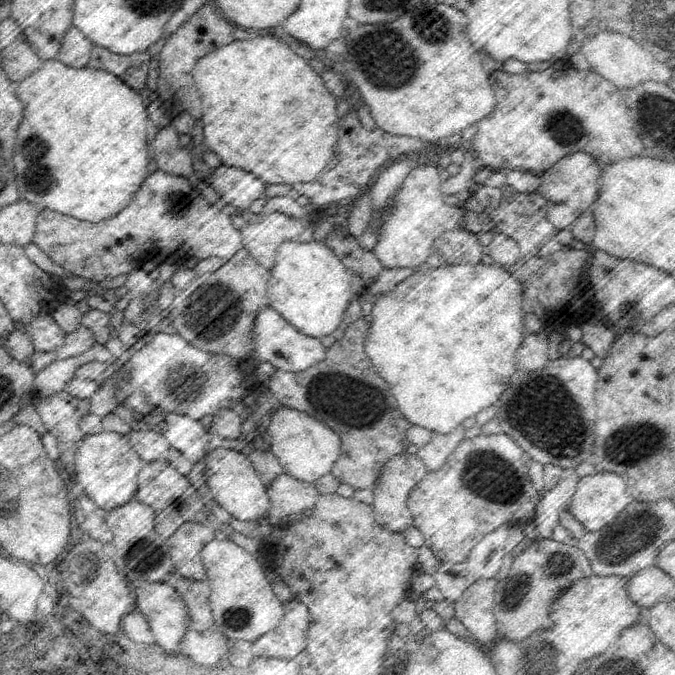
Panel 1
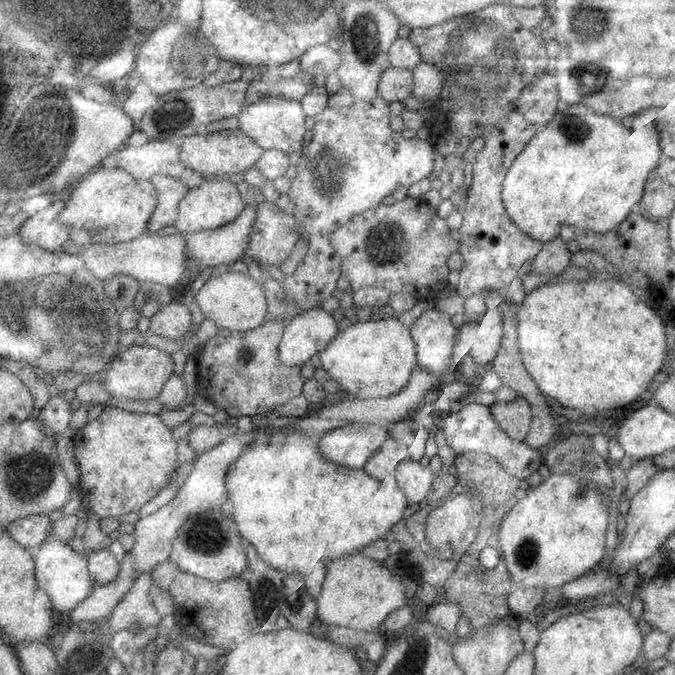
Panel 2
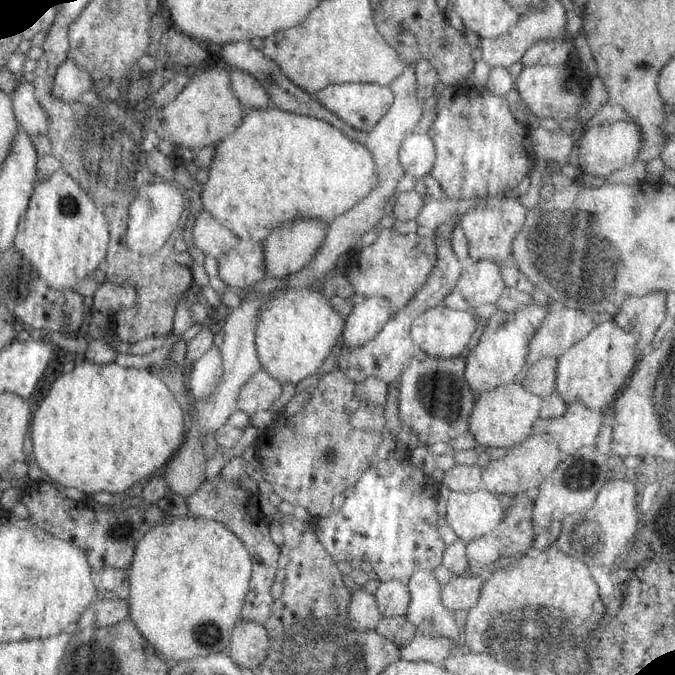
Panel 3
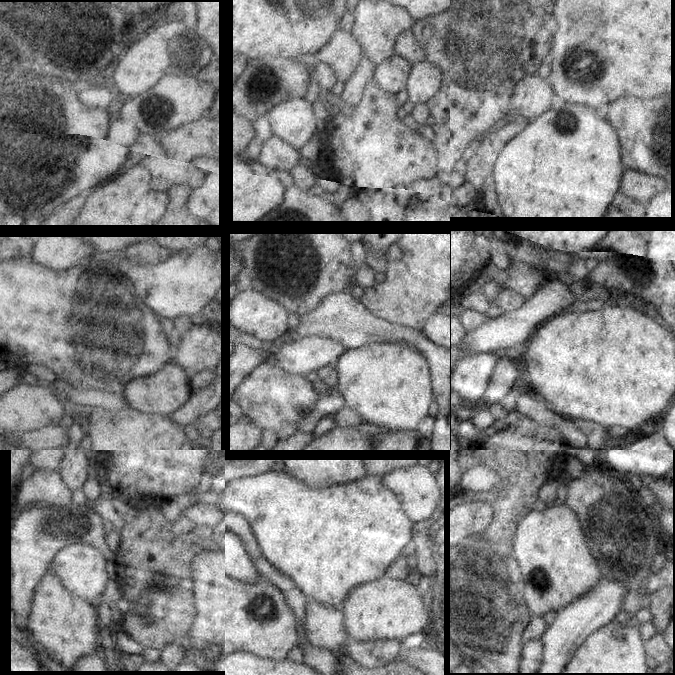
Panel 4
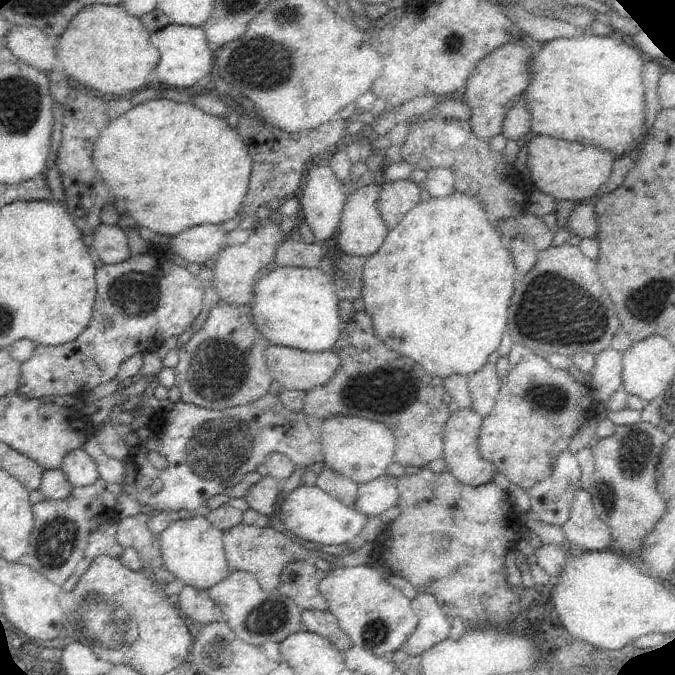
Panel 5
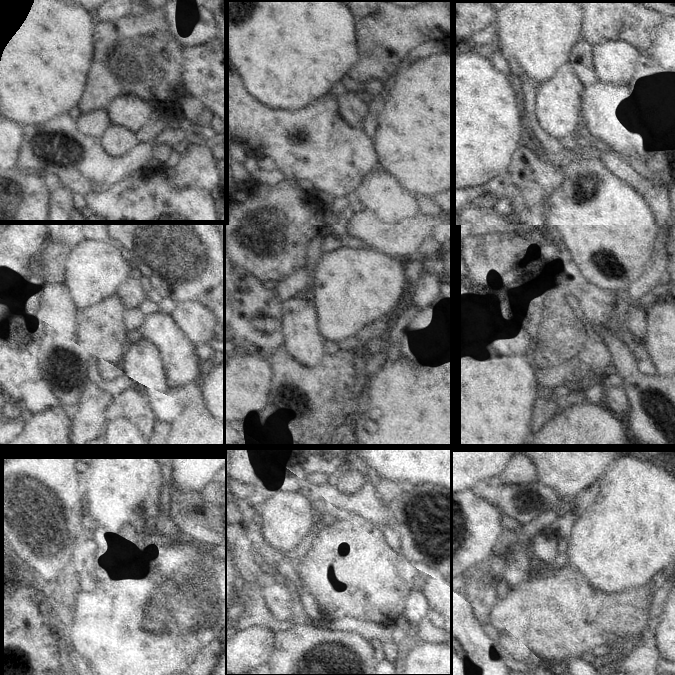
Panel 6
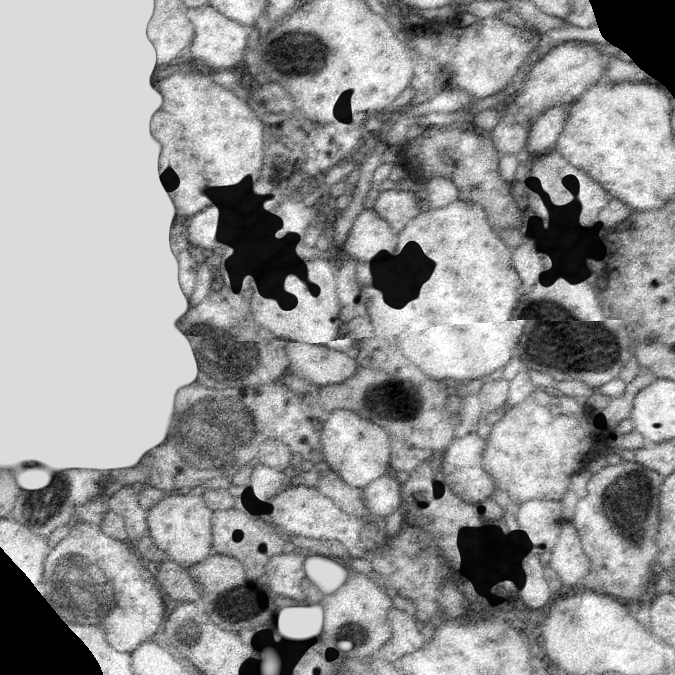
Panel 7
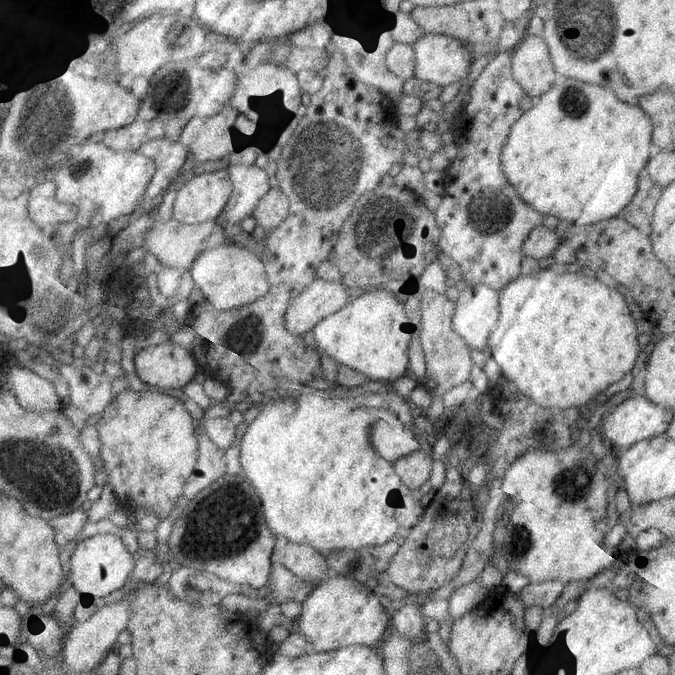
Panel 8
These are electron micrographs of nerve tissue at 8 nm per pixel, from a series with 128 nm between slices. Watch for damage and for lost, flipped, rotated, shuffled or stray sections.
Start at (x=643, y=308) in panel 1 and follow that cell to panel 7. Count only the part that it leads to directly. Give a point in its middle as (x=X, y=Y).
(x=556, y=190)

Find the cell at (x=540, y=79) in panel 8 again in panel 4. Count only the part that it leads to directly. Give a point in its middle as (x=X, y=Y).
(x=532, y=97)

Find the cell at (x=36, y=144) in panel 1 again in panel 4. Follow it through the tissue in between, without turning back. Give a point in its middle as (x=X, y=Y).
(x=557, y=177)

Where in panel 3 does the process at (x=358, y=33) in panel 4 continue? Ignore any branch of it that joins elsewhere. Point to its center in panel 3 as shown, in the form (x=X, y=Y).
(x=434, y=651)

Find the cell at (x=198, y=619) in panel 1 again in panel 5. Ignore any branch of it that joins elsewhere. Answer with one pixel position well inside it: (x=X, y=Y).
(x=324, y=622)

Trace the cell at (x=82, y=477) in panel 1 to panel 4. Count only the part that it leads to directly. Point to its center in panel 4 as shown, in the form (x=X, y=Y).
(x=295, y=121)

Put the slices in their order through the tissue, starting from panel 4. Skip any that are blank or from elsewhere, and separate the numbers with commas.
4, 3, 2, 6, 8, 7, 5, 1

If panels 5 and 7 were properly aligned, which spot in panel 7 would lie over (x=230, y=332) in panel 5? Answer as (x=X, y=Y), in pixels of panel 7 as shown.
(x=222, y=319)

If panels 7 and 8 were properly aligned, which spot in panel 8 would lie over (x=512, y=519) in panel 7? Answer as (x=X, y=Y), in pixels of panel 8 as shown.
(x=105, y=373)

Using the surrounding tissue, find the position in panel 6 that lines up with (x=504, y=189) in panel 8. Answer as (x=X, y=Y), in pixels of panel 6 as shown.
(x=283, y=109)

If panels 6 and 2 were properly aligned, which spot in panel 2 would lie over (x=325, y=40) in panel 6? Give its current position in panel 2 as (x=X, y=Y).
(x=604, y=191)

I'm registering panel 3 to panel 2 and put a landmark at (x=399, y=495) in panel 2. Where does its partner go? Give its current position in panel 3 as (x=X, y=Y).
(x=217, y=209)

